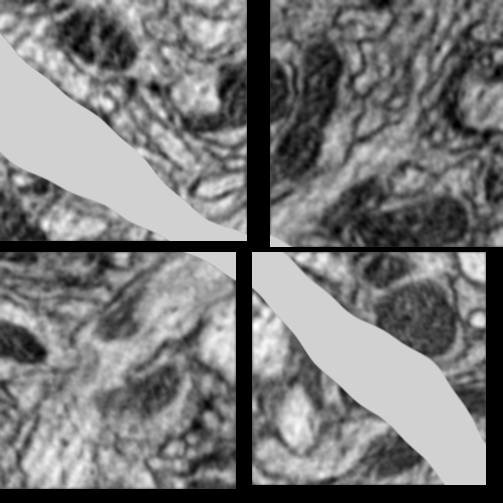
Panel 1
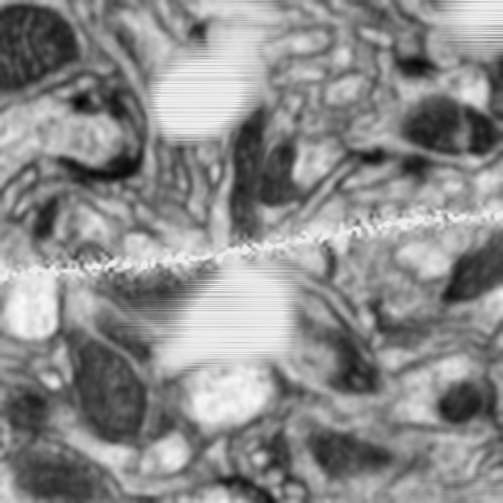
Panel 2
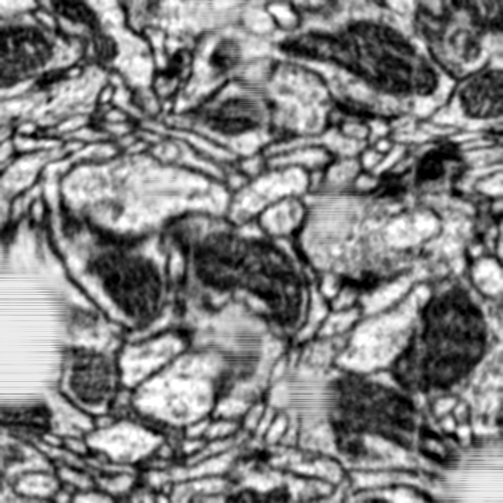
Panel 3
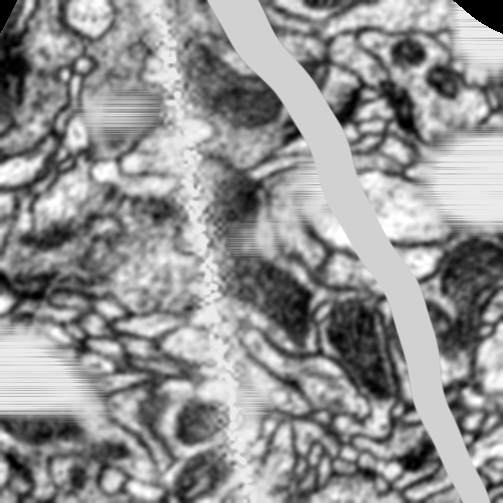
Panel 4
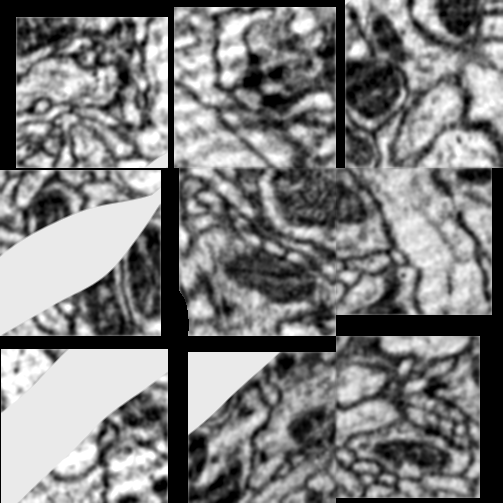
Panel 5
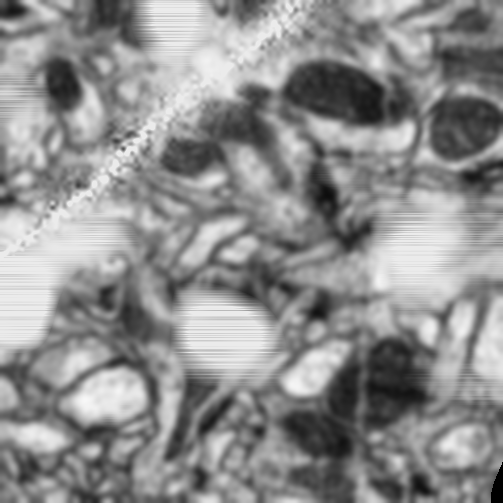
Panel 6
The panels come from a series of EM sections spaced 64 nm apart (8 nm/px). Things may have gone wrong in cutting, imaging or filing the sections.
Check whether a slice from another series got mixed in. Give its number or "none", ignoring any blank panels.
none

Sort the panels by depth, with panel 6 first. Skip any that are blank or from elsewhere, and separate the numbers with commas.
6, 3, 4, 2, 1, 5

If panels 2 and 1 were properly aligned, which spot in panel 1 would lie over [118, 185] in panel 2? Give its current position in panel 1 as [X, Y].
[449, 132]

